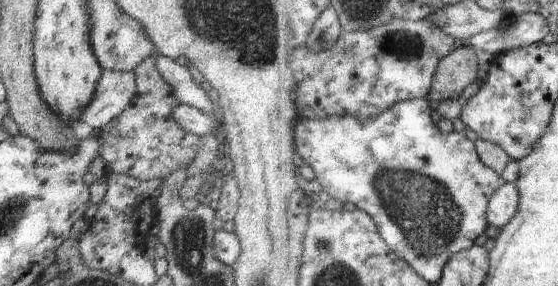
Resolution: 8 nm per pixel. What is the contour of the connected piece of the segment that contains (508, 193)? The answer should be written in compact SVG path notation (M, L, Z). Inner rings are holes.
M517 183L504 184L490 202L489 223L503 229L518 216L522 192Z

